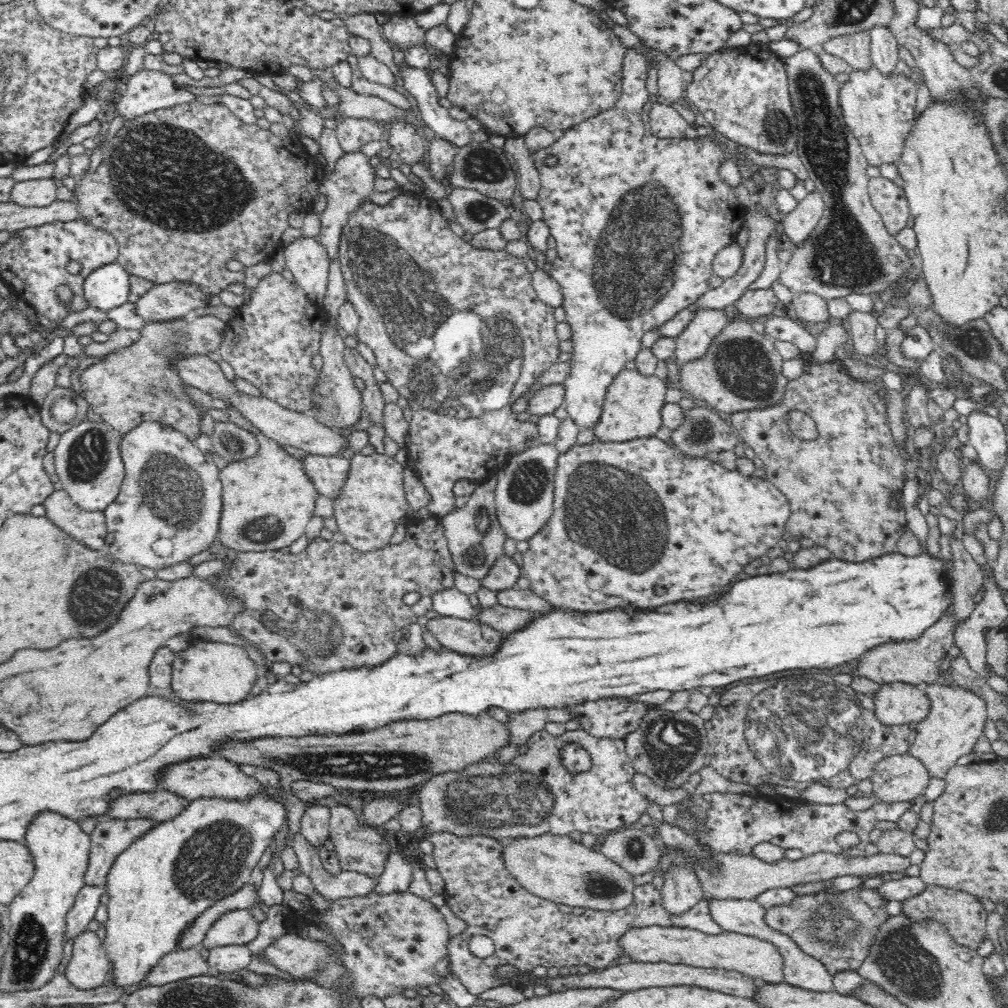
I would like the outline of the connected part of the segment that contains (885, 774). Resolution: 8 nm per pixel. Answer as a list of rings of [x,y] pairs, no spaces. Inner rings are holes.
[[[909,752],[890,756],[878,762],[871,772],[872,794],[884,802],[910,802],[925,792],[930,778],[926,765]]]

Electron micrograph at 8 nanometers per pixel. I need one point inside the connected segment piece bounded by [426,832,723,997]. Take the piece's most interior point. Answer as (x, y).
(527, 931)

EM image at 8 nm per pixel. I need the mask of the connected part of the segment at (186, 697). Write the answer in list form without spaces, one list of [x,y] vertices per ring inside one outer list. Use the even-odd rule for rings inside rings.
[[[192,636],[188,649],[175,654],[171,690],[182,701],[234,704],[248,698],[259,668],[248,657],[246,648],[220,642],[206,642]]]

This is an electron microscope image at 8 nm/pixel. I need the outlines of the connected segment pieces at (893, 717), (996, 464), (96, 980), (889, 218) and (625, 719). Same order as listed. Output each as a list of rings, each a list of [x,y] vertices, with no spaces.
[[[905,682],[881,685],[873,701],[875,716],[888,726],[918,724],[927,717],[931,707],[925,691]]]
[[[974,412],[968,415],[967,425],[969,426],[969,444],[975,448],[978,462],[990,470],[1000,472],[1007,461],[1007,432],[1003,423],[988,414]]]
[[[86,930],[77,935],[71,954],[65,976],[75,988],[84,992],[96,990],[106,984],[111,963],[96,931]]]
[[[879,175],[869,180],[868,194],[872,206],[882,217],[886,231],[895,238],[908,226],[908,218],[911,215],[903,188],[897,186],[893,180]]]
[[[620,697],[598,699],[568,709],[588,734],[596,738],[624,739],[638,730],[647,707],[642,702],[630,703]]]

